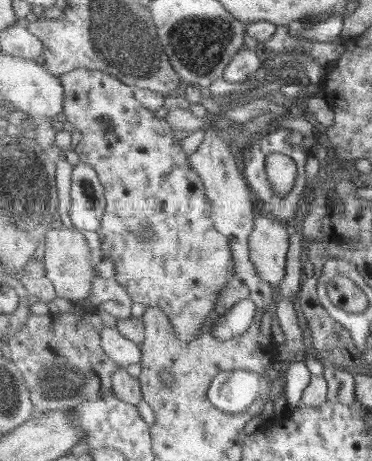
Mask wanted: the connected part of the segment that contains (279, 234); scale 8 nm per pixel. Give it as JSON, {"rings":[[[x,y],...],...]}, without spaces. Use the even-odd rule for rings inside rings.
{"rings":[[[260,215],[250,235],[250,259],[264,281],[276,289],[287,277],[287,258],[290,252],[289,223]]]}

